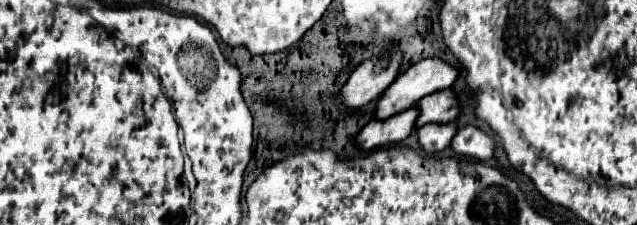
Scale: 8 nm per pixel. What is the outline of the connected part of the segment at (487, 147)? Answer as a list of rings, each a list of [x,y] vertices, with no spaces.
[[[465,127],[465,129],[457,131],[457,135],[453,137],[451,149],[457,155],[463,155],[463,157],[469,157],[475,161],[487,161],[493,157],[495,143],[487,133],[475,129],[475,127]]]

